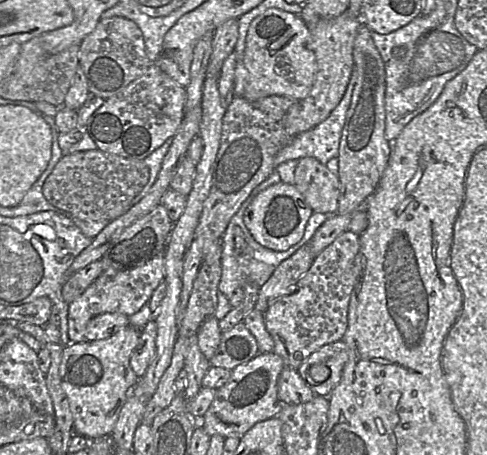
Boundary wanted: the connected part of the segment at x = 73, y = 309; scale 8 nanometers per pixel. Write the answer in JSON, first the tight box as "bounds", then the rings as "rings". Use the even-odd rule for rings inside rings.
{"bounds":[67,254,164,343],"rings":[[[164,254],[143,266],[129,270],[106,270],[74,301],[68,304],[67,336],[70,343],[88,342],[85,329],[88,322],[103,313],[122,313],[131,316],[148,303],[157,286],[164,281]]]}

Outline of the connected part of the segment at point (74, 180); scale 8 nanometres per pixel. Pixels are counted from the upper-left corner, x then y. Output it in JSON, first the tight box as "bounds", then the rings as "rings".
{"bounds":[42,148,150,222],"rings":[[[96,148],[64,154],[45,180],[42,192],[50,204],[81,220],[111,222],[133,206],[132,200],[149,178],[150,171],[144,160],[128,159]]]}

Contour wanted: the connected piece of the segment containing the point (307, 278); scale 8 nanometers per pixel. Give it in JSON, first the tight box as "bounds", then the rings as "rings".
{"bounds":[263,230,359,370],"rings":[[[346,230],[313,259],[309,270],[300,278],[296,291],[273,301],[263,313],[265,327],[274,341],[274,349],[295,370],[322,346],[342,339],[347,329],[348,305],[355,286],[354,259],[359,251],[359,236]]]}

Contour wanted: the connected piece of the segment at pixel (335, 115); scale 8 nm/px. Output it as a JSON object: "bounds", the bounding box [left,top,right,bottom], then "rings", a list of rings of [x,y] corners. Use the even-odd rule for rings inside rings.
{"bounds":[275,69,357,167],"rings":[[[353,69],[346,92],[336,108],[316,127],[295,136],[282,148],[275,157],[275,167],[286,161],[305,157],[315,158],[322,164],[337,158],[341,131],[356,81],[357,72]]]}

